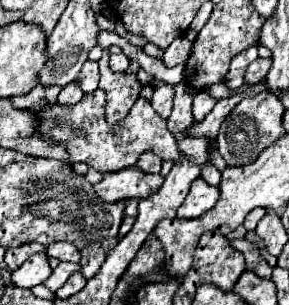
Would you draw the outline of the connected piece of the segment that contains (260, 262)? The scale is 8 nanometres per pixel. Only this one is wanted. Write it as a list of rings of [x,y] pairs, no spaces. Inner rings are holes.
[[[234,239],[232,241],[232,247],[238,249],[240,253],[244,253],[246,257],[246,269],[258,273],[258,277],[264,277],[268,279],[272,275],[272,267],[266,263],[266,259],[260,255],[260,249],[258,245],[250,243],[248,239]]]

